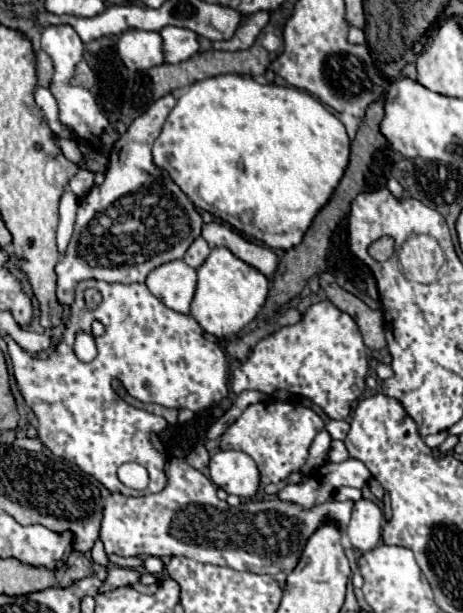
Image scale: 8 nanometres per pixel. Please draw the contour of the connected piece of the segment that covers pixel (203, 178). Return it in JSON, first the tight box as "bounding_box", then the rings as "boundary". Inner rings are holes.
{"bounding_box":[153,74,349,250],"boundary":[[[221,74],[221,76],[199,80],[191,86],[187,86],[185,92],[181,92],[175,108],[171,110],[169,118],[163,124],[159,138],[155,140],[153,160],[157,166],[165,168],[171,174],[171,178],[181,186],[181,190],[193,200],[193,204],[197,208],[203,208],[203,210],[215,214],[217,218],[229,222],[235,230],[241,230],[241,232],[265,242],[269,248],[289,250],[303,240],[303,234],[311,226],[313,218],[329,202],[333,190],[337,188],[339,180],[343,178],[343,172],[349,164],[349,136],[347,136],[341,120],[331,110],[327,110],[317,98],[313,98],[311,94],[307,94],[303,90],[297,90],[291,86],[277,86],[277,84],[259,84],[253,78],[239,76],[239,74]]]}

